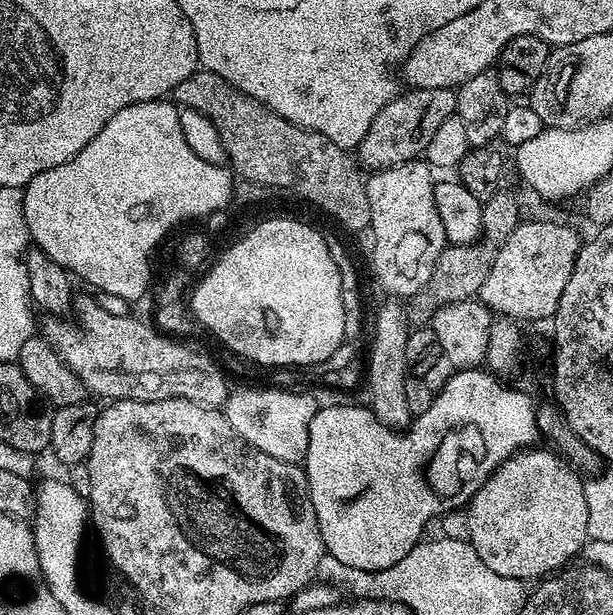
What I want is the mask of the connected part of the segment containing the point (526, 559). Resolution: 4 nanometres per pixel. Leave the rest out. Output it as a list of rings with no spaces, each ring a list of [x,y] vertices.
[[[538,448],[522,450],[506,460],[466,506],[469,542],[486,567],[502,577],[530,581],[549,576],[567,566],[572,557],[578,557],[589,540],[588,505],[581,474],[557,452]]]

